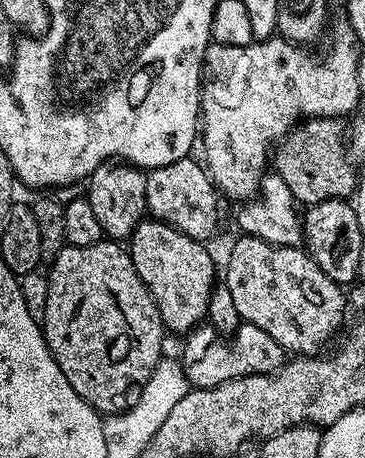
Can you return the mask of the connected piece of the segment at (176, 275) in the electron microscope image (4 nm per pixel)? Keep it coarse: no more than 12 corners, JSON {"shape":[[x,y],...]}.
{"shape":[[145,219],[129,252],[164,330],[206,318],[208,246]]}

